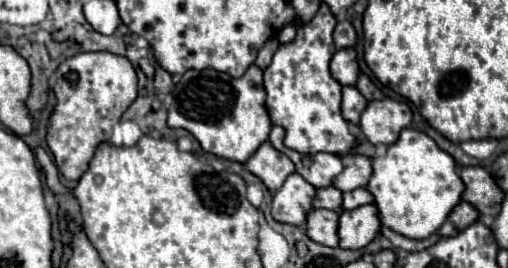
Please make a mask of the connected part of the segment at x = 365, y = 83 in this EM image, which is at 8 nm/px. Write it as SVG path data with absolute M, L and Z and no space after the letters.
M364 74L358 76L356 88L358 88L358 92L360 92L366 100L382 100L382 98L384 98L382 90L380 90L368 76L364 76Z

